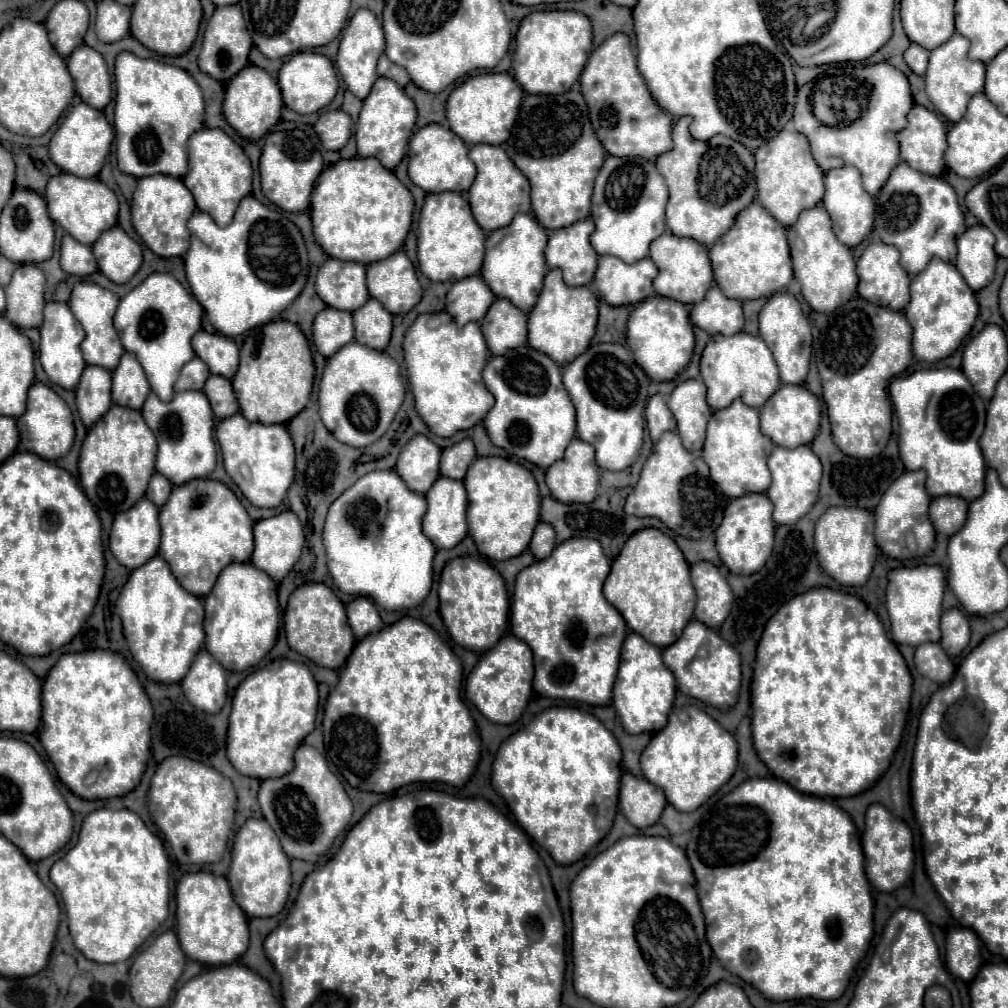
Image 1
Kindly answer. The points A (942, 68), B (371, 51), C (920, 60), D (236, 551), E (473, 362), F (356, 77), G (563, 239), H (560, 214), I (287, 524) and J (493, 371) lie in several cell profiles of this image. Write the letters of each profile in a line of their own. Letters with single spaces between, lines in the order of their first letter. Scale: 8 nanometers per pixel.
A
B F
C
D
E
G
H
I
J

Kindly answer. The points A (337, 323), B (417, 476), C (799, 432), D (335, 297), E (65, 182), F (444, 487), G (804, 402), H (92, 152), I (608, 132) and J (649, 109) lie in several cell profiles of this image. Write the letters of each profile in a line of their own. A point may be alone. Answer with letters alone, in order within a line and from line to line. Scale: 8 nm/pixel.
A
B
C G
D
E
F
H
I J

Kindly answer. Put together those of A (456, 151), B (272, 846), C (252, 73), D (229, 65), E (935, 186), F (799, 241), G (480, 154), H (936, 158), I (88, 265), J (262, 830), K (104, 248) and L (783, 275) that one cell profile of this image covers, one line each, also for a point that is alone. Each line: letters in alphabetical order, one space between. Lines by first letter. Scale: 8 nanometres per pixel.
A
B J
C
D
E
F
G
H
I
K
L

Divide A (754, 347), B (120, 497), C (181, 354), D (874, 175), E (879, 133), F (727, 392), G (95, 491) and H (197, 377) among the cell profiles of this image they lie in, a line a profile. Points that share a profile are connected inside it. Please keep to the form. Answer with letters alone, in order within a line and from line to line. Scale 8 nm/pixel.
A F
B G
C
D E
H

